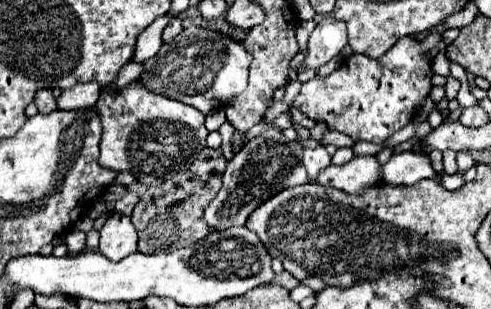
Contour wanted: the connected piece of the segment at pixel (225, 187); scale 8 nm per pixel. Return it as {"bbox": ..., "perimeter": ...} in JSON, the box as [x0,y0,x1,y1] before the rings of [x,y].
{"bbox":[204,81,308,231],"perimeter":[[[288,81],[286,97],[282,101],[272,103],[270,109],[264,113],[264,123],[268,125],[266,131],[250,139],[242,147],[242,151],[238,151],[238,155],[234,155],[234,159],[226,165],[226,175],[222,175],[222,187],[204,211],[204,219],[212,231],[224,231],[232,225],[244,225],[250,211],[254,211],[268,197],[276,195],[282,189],[308,183],[306,169],[302,167],[302,145],[298,145],[296,141],[286,141],[282,131],[272,125],[272,121],[290,107],[300,87],[300,81]]]}

